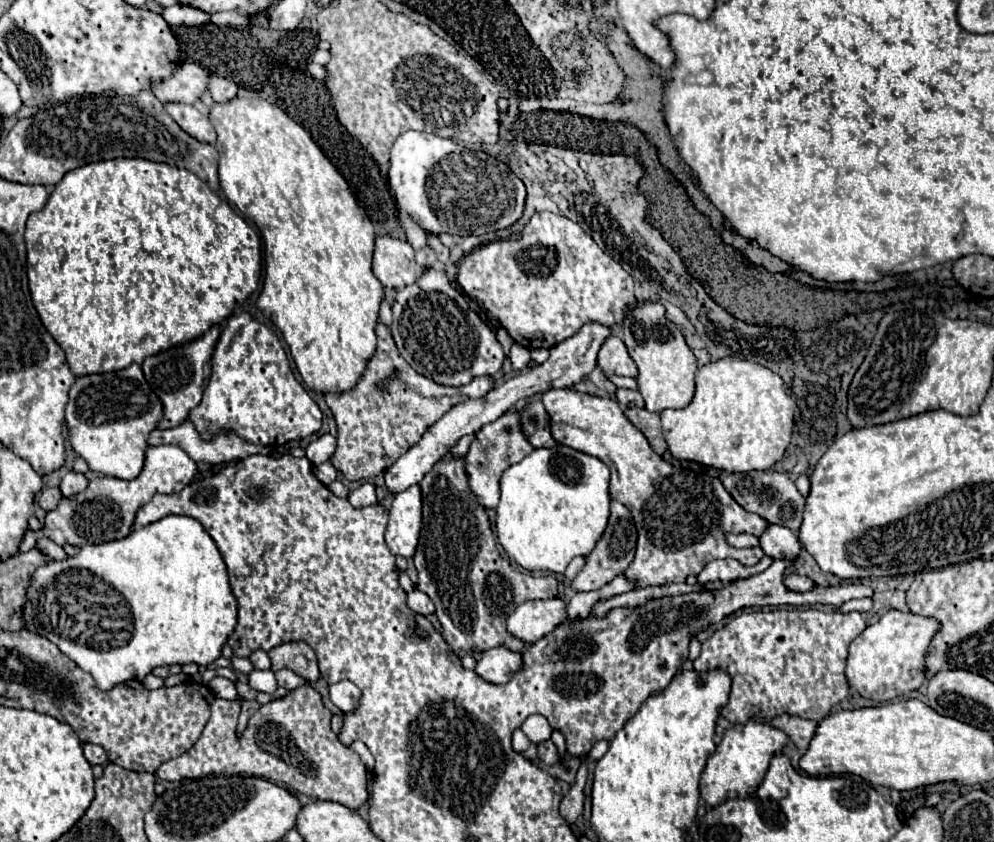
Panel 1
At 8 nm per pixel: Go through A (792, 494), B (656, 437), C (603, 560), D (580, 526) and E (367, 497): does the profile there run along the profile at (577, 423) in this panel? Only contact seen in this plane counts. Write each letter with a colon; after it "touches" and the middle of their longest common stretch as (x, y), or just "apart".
A: touches (742, 506)
B: touches (642, 434)
C: touches (635, 529)
D: touches (596, 458)
E: apart

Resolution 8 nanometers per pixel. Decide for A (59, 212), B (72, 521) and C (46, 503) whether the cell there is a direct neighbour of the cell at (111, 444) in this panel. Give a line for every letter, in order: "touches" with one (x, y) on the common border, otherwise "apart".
A: touches (109, 371)
B: touches (131, 478)
C: apart

